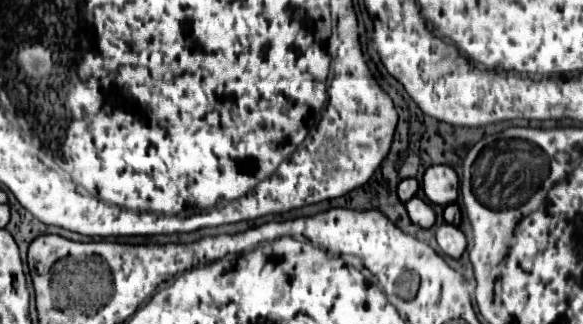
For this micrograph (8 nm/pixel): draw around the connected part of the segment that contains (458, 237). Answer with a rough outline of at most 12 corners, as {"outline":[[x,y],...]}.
{"outline":[[452,224],[436,230],[442,252],[460,258],[466,250],[466,236]]}

